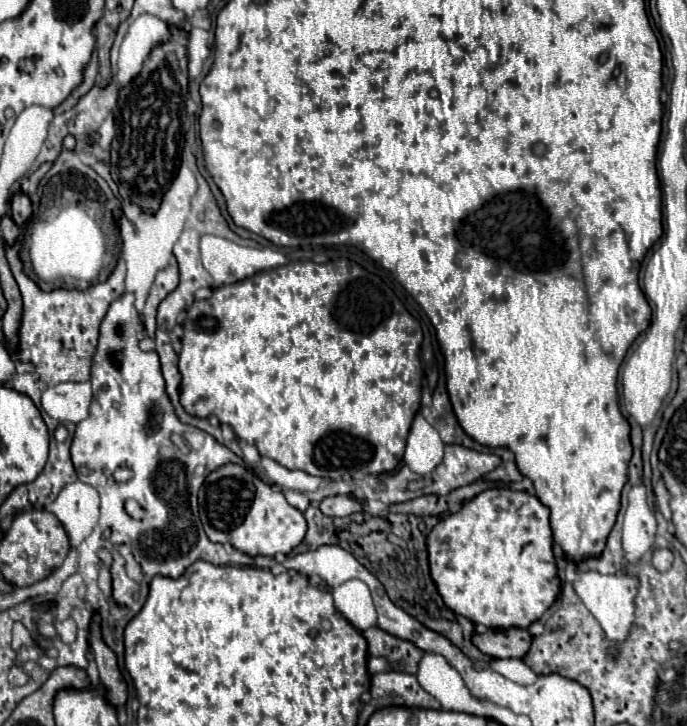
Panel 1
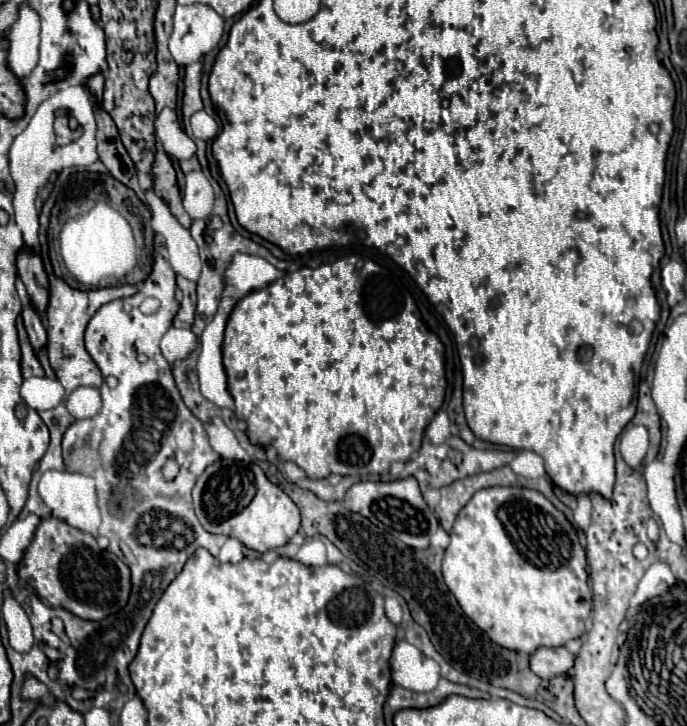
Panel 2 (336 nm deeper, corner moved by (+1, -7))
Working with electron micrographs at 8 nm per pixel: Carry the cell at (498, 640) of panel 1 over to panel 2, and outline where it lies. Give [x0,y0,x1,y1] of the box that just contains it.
[530,646,574,680]

